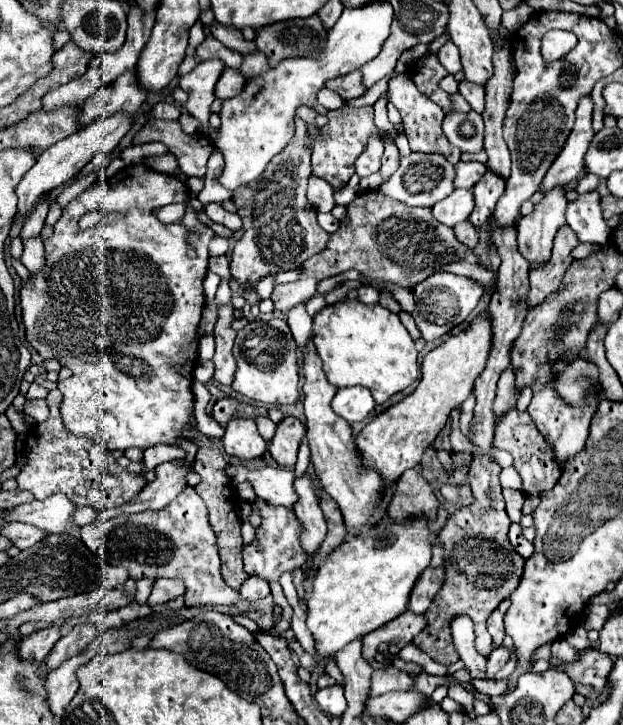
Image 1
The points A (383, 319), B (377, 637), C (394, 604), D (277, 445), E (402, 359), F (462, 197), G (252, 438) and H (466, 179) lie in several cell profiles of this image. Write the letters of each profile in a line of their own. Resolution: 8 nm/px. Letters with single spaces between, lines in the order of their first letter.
A E
B
C
D
F
G
H

